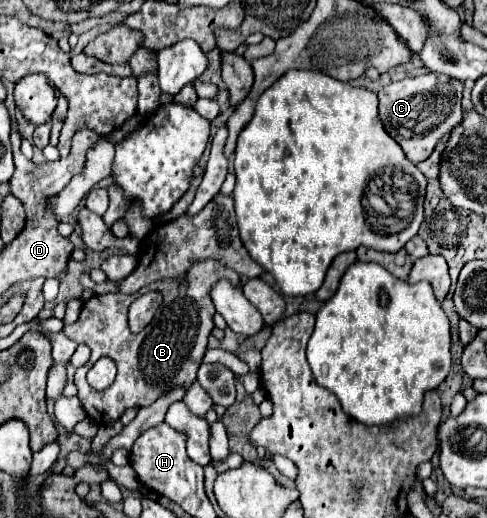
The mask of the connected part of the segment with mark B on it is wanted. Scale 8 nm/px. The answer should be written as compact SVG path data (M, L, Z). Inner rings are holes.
M203 260L189 270L189 286L159 280L141 288L141 294L149 292L149 288L163 294L163 306L141 334L133 334L127 326L127 308L137 294L93 296L83 304L79 320L65 326L63 334L75 342L85 342L91 348L91 360L75 372L75 386L79 388L77 396L91 420L97 424L109 424L119 420L127 408L149 406L169 392L169 388L189 388L189 384L193 384L207 350L207 338L215 326L215 308L209 298L209 288L213 288L217 280L229 280L233 286L241 286L237 272L221 266L217 260ZM99 356L109 356L117 364L117 378L105 390L95 390L85 378L87 370Z

